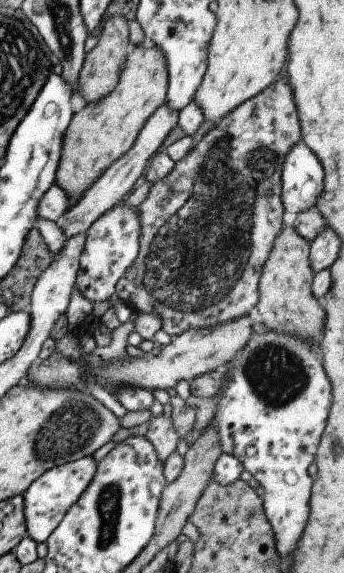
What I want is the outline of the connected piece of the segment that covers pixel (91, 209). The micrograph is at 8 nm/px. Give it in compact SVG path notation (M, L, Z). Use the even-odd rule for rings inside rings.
M164 102L146 120L146 124L142 126L138 139L132 148L96 179L96 182L86 190L86 194L74 206L70 206L69 210L60 218L60 229L66 236L70 238L81 233L87 233L104 212L108 212L108 210L111 210L116 204L122 201L124 196L134 188L136 180L145 173L153 155L157 154L158 150L162 148L170 131L177 126L179 116L180 110L172 110Z

